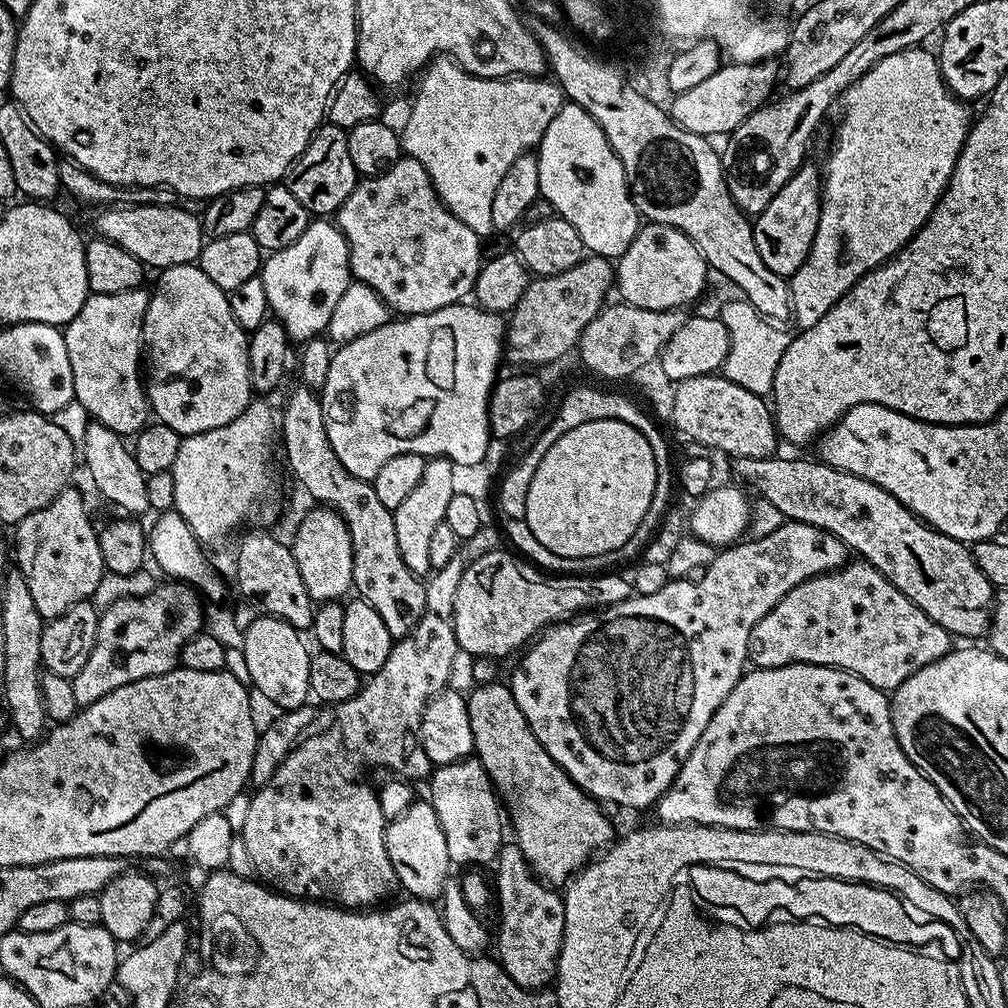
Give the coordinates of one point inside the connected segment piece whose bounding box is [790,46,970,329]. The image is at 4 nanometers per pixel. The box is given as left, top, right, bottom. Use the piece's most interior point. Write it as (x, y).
(902, 130)

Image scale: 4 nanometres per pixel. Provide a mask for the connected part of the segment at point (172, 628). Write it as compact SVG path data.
M163 582L157 588L149 590L145 596L129 594L121 600L115 600L110 607L100 612L98 634L94 650L90 650L90 658L86 658L86 666L71 681L74 686L74 698L77 705L83 706L98 702L106 694L118 690L118 686L126 686L130 682L138 682L142 678L161 676L172 671L180 663L180 651L190 638L194 638L205 627L204 608L201 593L183 582Z

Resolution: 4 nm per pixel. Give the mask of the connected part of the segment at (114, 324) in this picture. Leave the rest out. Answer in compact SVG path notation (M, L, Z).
M141 286L122 294L89 295L69 324L63 325L66 372L70 377L70 392L87 410L93 421L108 427L123 438L135 437L150 423L148 393L142 379L142 349L144 346L144 315L148 309L149 289Z

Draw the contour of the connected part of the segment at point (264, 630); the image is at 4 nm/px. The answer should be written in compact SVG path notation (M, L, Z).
M259 615L248 628L243 631L242 654L244 664L248 672L247 679L253 682L255 688L270 702L276 704L281 711L301 708L309 699L309 662L311 651L308 652L299 629L290 626L289 623L276 616Z

